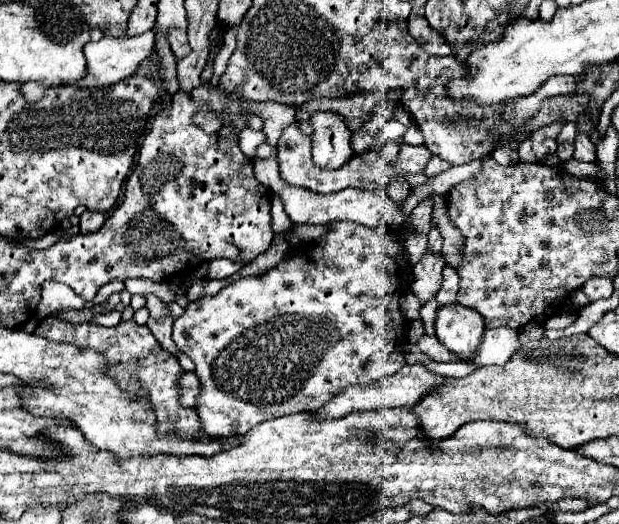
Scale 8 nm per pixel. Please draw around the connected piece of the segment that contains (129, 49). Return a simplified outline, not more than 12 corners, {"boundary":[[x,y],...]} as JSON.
{"boundary":[[153,31],[103,37],[83,47],[77,87],[107,87],[133,75],[153,51]]}

